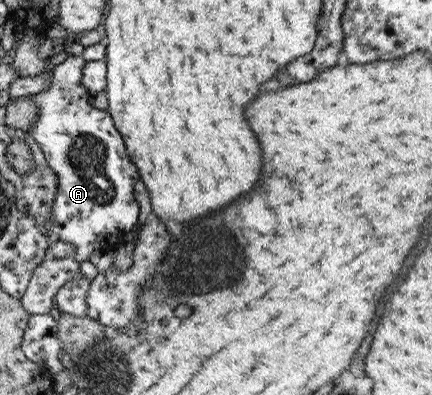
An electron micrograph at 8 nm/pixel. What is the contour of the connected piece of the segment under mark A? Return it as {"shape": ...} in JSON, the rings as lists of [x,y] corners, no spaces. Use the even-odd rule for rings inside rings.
{"shape":[[[78,52],[69,57],[69,60],[53,67],[49,78],[50,86],[30,96],[39,110],[39,115],[27,131],[39,144],[45,154],[47,166],[53,168],[58,180],[57,193],[51,208],[53,223],[47,235],[71,244],[75,248],[71,257],[79,263],[89,260],[93,251],[112,250],[127,242],[132,235],[133,226],[139,220],[140,211],[135,200],[135,183],[140,179],[137,165],[127,154],[125,141],[115,129],[111,115],[89,103],[93,95],[82,84],[85,65],[86,61]]]}

